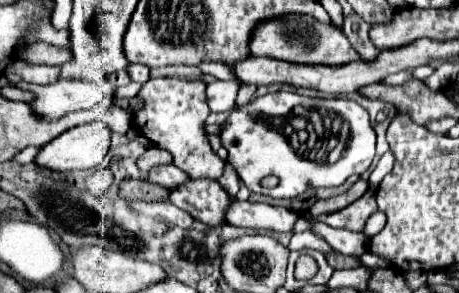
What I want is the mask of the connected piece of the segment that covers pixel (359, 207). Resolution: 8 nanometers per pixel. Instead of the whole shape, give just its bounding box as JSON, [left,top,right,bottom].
[320,190,376,232]

